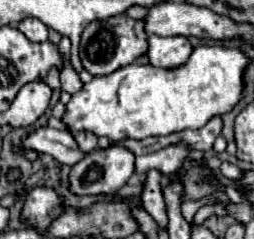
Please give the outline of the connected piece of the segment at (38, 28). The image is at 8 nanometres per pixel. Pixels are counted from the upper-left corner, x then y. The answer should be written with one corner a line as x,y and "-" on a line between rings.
25,18
17,24
17,28
31,40
31,42
45,42
47,40
47,26
37,18

